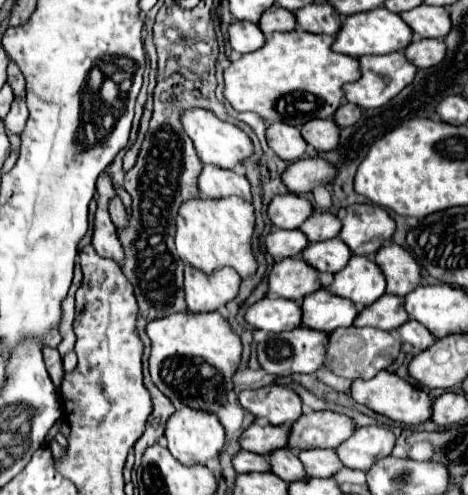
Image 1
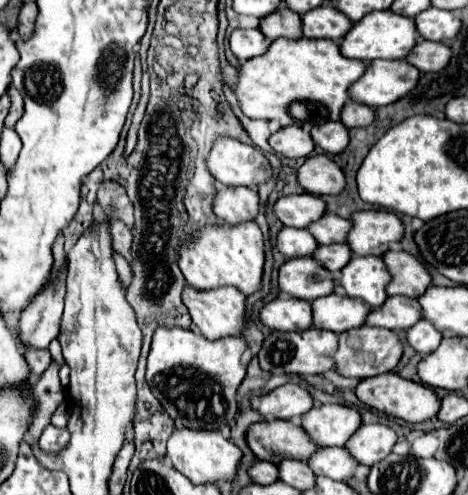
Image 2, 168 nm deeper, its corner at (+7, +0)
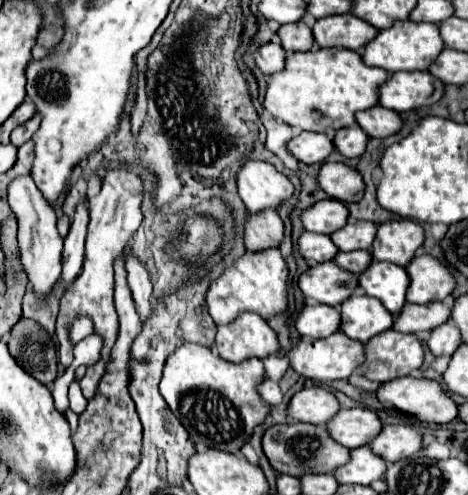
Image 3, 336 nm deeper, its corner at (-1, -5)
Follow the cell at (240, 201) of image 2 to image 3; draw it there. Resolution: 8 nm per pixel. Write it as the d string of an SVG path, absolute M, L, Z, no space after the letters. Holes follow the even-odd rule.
M262 210L250 214L244 230L244 244L248 252L278 248L284 238L284 224L276 210Z

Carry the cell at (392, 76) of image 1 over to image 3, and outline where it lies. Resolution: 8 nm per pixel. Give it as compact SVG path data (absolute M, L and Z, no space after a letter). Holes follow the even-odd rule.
M398 72L388 78L386 84L380 86L380 106L396 110L396 112L408 112L441 99L444 93L444 84L436 80L430 72Z

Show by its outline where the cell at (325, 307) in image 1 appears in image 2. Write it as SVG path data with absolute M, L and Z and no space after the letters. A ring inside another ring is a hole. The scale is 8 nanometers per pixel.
M330 293L328 297L318 297L312 301L312 325L334 333L344 333L348 329L364 325L368 311L370 309L364 307L364 301L360 299Z

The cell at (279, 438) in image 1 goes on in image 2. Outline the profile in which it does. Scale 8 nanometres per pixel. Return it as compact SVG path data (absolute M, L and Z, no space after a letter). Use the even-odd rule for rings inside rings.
M260 421L252 423L246 431L246 441L256 459L278 465L282 459L306 461L318 447L308 441L308 435L300 425L292 421Z

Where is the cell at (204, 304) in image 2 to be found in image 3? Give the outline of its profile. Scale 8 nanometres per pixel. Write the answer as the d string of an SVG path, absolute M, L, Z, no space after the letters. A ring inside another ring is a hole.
M240 314L232 324L218 326L216 350L228 362L244 362L248 358L266 358L280 352L276 332L256 314Z

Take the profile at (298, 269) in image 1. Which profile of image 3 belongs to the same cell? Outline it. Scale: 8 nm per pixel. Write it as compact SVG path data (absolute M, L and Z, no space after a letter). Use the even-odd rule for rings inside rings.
M324 262L308 268L300 276L298 286L306 298L314 298L320 304L328 306L340 306L354 294L358 276L344 272L344 268L336 266L334 262Z

